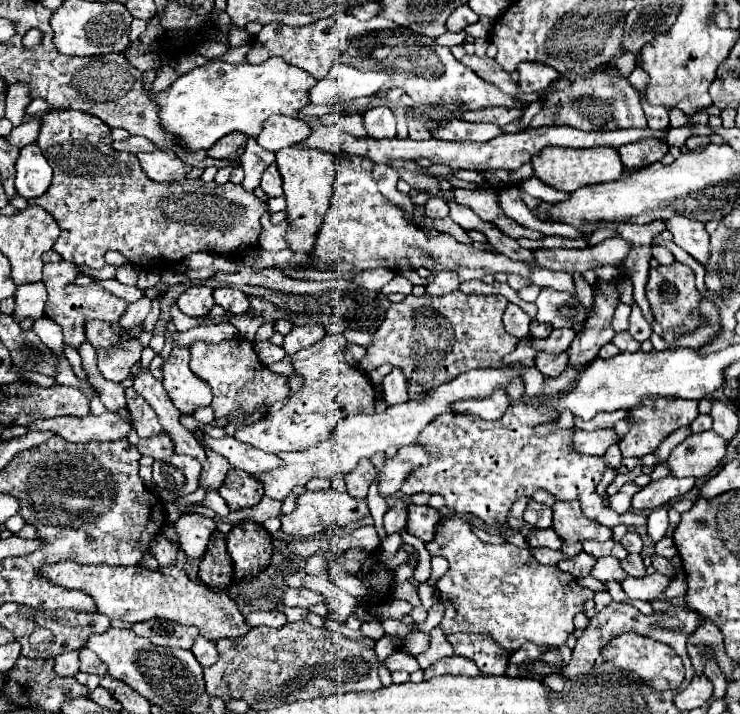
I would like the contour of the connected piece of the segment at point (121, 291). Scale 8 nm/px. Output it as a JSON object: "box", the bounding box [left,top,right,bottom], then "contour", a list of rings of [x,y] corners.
{"box":[93,278,144,303],"contour":[[[93,278],[93,281],[114,295],[125,299],[128,303],[138,301],[144,295],[136,286],[124,285],[115,279],[100,280]]]}

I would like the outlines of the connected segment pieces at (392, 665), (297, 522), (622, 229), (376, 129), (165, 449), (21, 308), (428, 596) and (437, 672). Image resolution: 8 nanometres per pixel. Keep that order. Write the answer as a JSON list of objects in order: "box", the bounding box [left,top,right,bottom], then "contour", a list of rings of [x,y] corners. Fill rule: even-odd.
[{"box":[386,652,420,674],"contour":[[[396,652],[396,654],[388,656],[386,666],[388,666],[392,672],[394,672],[394,670],[406,670],[406,672],[411,674],[420,670],[416,658],[412,658],[412,656],[408,656],[408,654],[402,654],[402,652]]]},{"box":[280,488,368,538],"contour":[[[332,488],[320,490],[320,492],[304,492],[304,494],[300,494],[296,498],[294,512],[280,518],[280,522],[282,522],[282,528],[280,530],[286,536],[292,536],[292,538],[308,538],[308,536],[316,536],[318,532],[322,532],[330,524],[348,526],[350,522],[362,520],[366,514],[368,514],[366,500],[356,500],[356,498],[348,496],[348,494],[336,492]]]},{"box":[602,220,666,248],"contour":[[[654,220],[654,222],[646,224],[646,226],[634,226],[634,224],[618,224],[618,226],[614,226],[614,224],[602,224],[602,226],[616,228],[620,232],[620,236],[632,244],[632,248],[650,246],[652,238],[666,229],[664,222],[661,220]]]},{"box":[364,106,396,138],"contour":[[[388,106],[370,108],[364,112],[364,128],[370,138],[394,138],[396,118]]]},{"box":[138,430,174,460],"contour":[[[162,430],[158,436],[140,438],[138,450],[142,452],[142,456],[152,456],[154,460],[164,460],[174,454],[174,442],[170,440],[168,432]]]},{"box":[12,282,46,322],"contour":[[[42,282],[18,286],[14,292],[14,300],[16,300],[16,304],[14,304],[12,318],[16,322],[22,322],[26,318],[40,318],[40,316],[44,316],[46,288]]]},{"box":[418,584,438,608],"contour":[[[420,584],[420,586],[418,586],[418,594],[420,594],[420,600],[422,600],[422,604],[424,604],[426,608],[433,606],[436,598],[438,598],[436,588],[432,588],[432,586],[428,586],[428,584]]]},{"box":[424,656,480,680],"contour":[[[450,656],[444,660],[438,660],[436,664],[432,664],[430,668],[424,670],[424,680],[430,680],[434,676],[444,676],[444,674],[462,674],[462,676],[478,676],[480,670],[476,668],[476,664],[472,664],[472,660],[464,658],[464,656]]]}]

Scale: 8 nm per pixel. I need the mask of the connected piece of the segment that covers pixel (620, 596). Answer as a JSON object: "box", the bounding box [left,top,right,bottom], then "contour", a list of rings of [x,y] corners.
{"box":[605,582,629,602],"contour":[[[606,582],[605,585],[613,601],[615,602],[629,601],[626,593],[624,592],[620,584],[618,584],[617,582]]]}

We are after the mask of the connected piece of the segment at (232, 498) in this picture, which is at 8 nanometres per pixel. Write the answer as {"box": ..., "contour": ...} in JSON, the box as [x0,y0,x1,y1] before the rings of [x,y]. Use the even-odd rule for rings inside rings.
{"box":[220,470,264,510],"contour":[[[228,470],[228,476],[224,480],[224,488],[220,488],[220,496],[226,500],[230,510],[242,510],[252,508],[262,500],[264,488],[260,488],[260,482],[240,470]]]}

